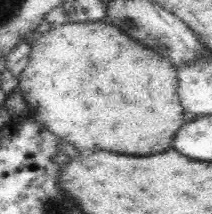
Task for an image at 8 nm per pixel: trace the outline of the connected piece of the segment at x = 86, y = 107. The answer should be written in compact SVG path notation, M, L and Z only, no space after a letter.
M100 21L66 23L52 28L31 43L29 61L18 86L27 102L27 115L47 126L79 151L115 151L129 155L151 155L171 149L173 137L185 123L178 94L178 69L157 51L147 49L121 28Z

